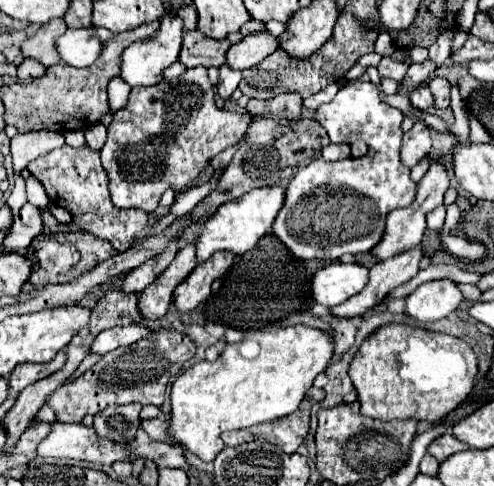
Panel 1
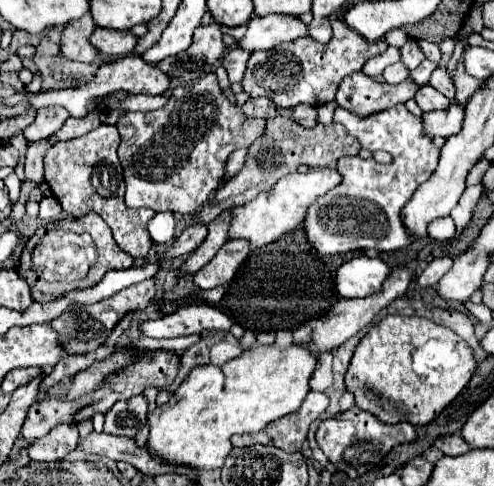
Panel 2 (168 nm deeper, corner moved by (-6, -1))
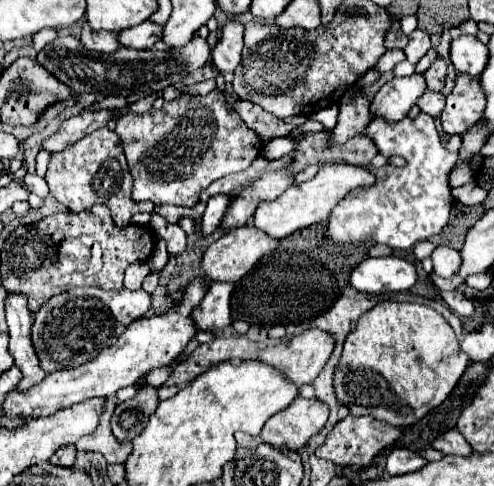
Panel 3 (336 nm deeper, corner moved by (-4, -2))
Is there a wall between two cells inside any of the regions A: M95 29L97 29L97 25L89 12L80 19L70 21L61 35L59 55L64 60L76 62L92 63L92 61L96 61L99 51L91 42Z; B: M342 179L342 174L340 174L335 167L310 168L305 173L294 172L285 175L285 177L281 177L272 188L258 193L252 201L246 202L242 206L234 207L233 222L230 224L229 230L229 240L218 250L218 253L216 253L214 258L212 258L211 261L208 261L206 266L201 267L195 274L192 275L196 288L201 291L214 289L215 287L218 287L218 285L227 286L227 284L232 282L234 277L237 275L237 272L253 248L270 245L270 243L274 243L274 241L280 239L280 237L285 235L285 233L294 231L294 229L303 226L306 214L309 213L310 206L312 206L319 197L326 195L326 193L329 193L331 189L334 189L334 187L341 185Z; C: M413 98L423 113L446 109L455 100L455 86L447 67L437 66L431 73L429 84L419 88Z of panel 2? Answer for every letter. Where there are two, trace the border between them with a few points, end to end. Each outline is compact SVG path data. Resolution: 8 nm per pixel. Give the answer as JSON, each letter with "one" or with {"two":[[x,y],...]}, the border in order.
{"A":"one","B":{"two":[[229,239],[235,237],[245,238],[252,248]]},"C":{"two":[[428,84],[431,84],[441,92],[450,102]]}}

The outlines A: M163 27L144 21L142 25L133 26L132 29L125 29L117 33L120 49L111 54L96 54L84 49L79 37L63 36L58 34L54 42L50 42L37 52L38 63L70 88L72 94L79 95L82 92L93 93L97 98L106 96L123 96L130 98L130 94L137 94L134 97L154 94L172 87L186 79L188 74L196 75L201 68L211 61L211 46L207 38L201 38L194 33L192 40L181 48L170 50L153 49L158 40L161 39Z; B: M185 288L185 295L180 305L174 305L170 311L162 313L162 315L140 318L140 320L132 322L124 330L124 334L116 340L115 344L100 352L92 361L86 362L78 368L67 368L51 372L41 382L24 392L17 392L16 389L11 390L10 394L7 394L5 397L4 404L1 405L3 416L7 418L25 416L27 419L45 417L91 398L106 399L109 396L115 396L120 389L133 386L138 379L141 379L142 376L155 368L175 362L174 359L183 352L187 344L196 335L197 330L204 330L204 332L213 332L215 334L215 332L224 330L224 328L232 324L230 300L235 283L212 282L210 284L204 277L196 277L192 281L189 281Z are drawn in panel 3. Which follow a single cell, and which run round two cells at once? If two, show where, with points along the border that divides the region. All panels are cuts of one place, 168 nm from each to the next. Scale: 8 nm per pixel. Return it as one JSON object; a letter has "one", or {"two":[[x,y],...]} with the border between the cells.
{"A":{"two":[[121,47],[137,49],[152,49]]},"B":{"two":[[210,284],[203,297],[190,313],[192,323],[197,329]]}}

